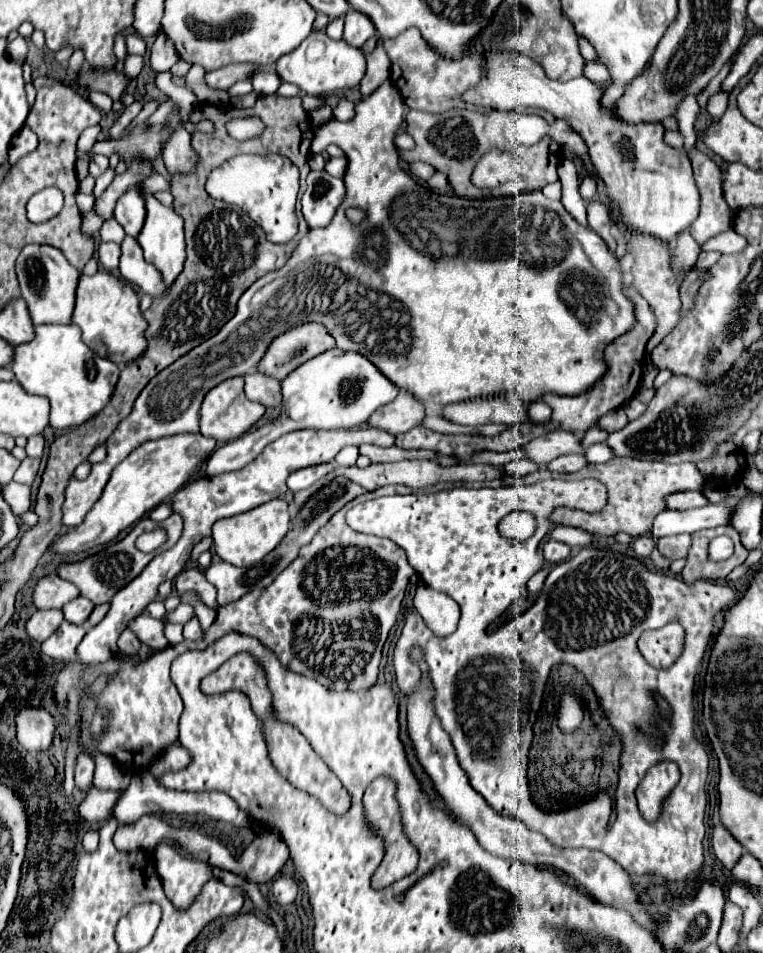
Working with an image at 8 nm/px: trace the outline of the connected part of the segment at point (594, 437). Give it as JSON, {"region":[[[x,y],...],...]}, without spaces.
{"region":[[[592,427],[592,429],[588,429],[588,431],[586,431],[586,435],[584,435],[580,441],[582,441],[582,445],[584,445],[584,447],[588,447],[588,445],[592,445],[592,443],[606,441],[606,437],[608,437],[608,433],[606,433],[606,431],[602,431],[602,429],[598,429],[598,427]]]}

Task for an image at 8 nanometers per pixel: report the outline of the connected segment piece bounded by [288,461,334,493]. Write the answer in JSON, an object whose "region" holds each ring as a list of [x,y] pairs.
{"region":[[[330,461],[330,463],[320,463],[320,465],[312,465],[312,467],[304,467],[300,471],[294,471],[288,477],[288,489],[294,493],[300,489],[306,489],[306,487],[314,485],[318,479],[322,479],[324,475],[328,475],[332,469],[334,469],[334,463]]]}

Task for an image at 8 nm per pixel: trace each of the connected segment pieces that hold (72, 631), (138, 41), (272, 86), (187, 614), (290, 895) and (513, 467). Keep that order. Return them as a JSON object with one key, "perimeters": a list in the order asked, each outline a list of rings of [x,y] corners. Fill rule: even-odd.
{"perimeters":[[[[64,621],[56,633],[52,633],[42,645],[42,653],[56,661],[74,661],[76,659],[76,645],[82,641],[86,633],[84,625],[74,625]]],[[[126,35],[126,47],[128,47],[128,53],[132,55],[146,55],[146,43],[142,37],[138,35]]],[[[258,69],[256,71],[256,77],[252,77],[252,85],[254,85],[254,91],[258,95],[272,95],[278,91],[280,87],[280,77],[274,69]]],[[[178,605],[174,611],[170,611],[162,617],[162,623],[180,623],[180,625],[184,625],[192,615],[194,615],[194,611],[192,611],[190,605]]],[[[278,875],[274,881],[272,881],[272,893],[274,893],[274,899],[276,903],[280,905],[290,905],[296,895],[298,895],[298,883],[294,877],[288,877],[288,875]]],[[[520,459],[520,461],[514,461],[514,463],[508,463],[508,471],[512,471],[514,475],[520,475],[520,477],[530,475],[530,473],[534,473],[534,471],[538,471],[538,469],[540,469],[540,467],[538,467],[536,463],[528,461],[528,459]]]]}

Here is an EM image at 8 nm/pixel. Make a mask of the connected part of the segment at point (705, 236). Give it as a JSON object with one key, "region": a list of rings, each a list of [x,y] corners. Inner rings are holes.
{"region":[[[692,149],[690,159],[696,187],[700,191],[700,215],[690,225],[690,233],[698,245],[704,245],[710,237],[732,227],[734,213],[722,197],[722,169],[698,149]]]}

